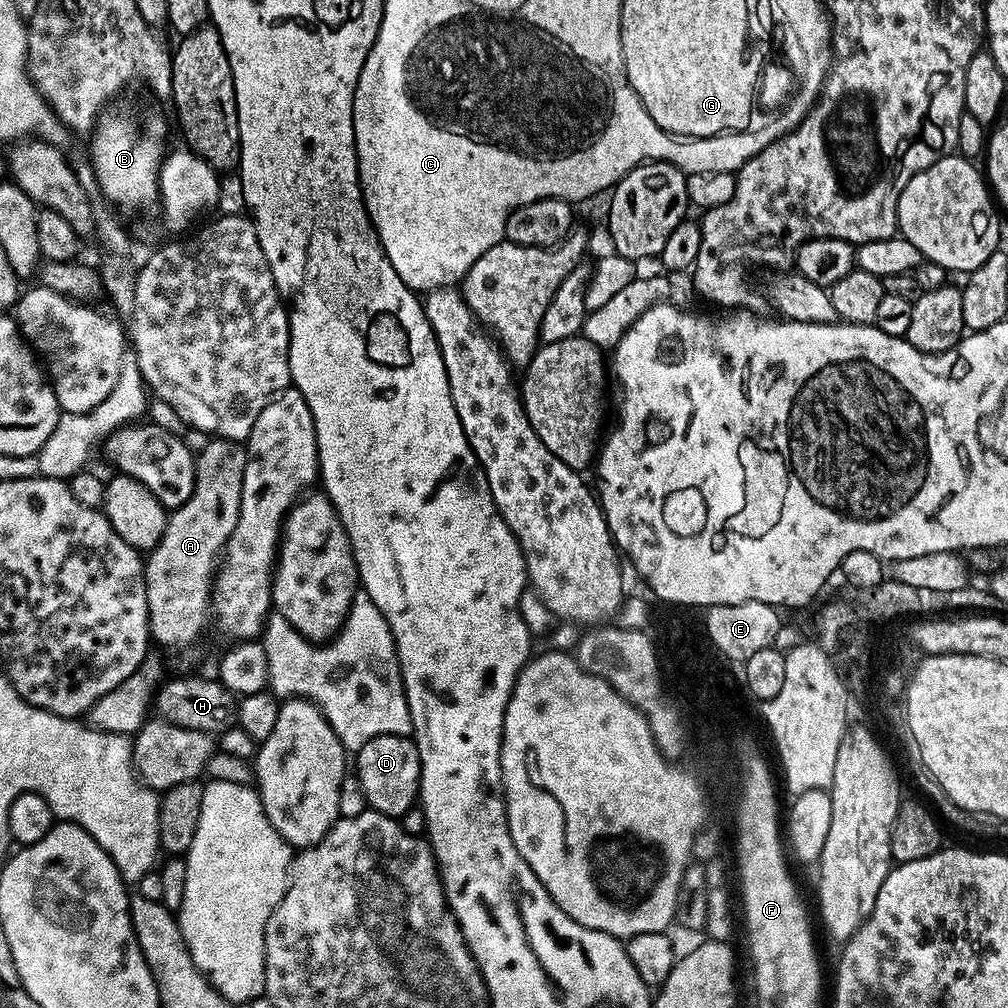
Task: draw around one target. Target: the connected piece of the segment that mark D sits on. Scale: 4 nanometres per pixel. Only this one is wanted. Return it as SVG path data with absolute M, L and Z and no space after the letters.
M406 736L370 738L360 752L355 753L354 774L366 790L369 809L393 818L403 818L417 803L420 794L420 755L415 740Z

